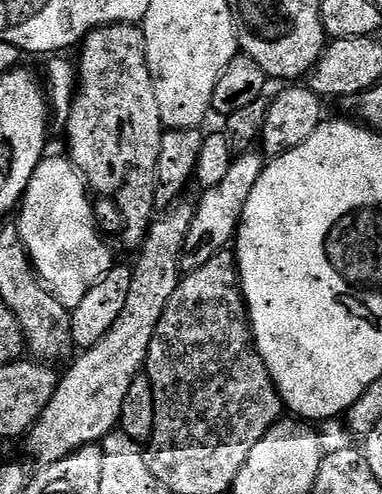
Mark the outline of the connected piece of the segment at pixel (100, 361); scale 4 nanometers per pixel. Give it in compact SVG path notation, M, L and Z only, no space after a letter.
M177 203L153 219L146 238L138 249L140 257L137 258L136 264L131 265L130 295L126 297L126 307L122 309L122 314L118 314L118 322L114 322L114 326L106 330L106 338L102 338L102 342L85 348L79 353L80 357L69 366L68 373L60 376L54 396L50 398L46 410L42 410L36 425L26 433L28 448L40 455L41 465L53 464L72 452L77 452L79 448L102 441L119 425L122 402L126 398L127 391L130 390L130 382L134 382L134 378L141 375L142 369L147 365L150 342L162 318L162 310L166 310L166 302L170 302L170 294L174 294L182 279L180 258L184 254L184 235L186 230L190 230L194 211L191 203L184 203Z

